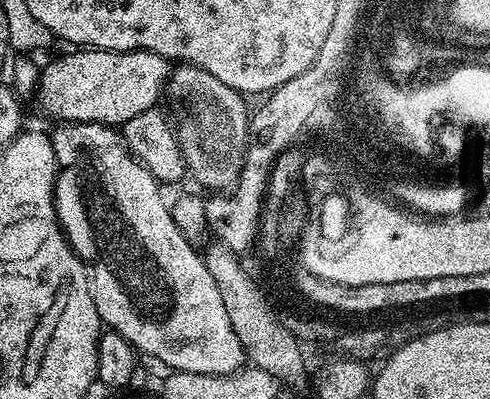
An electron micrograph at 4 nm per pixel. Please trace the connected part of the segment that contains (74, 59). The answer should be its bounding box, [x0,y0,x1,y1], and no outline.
[37,48,173,127]

